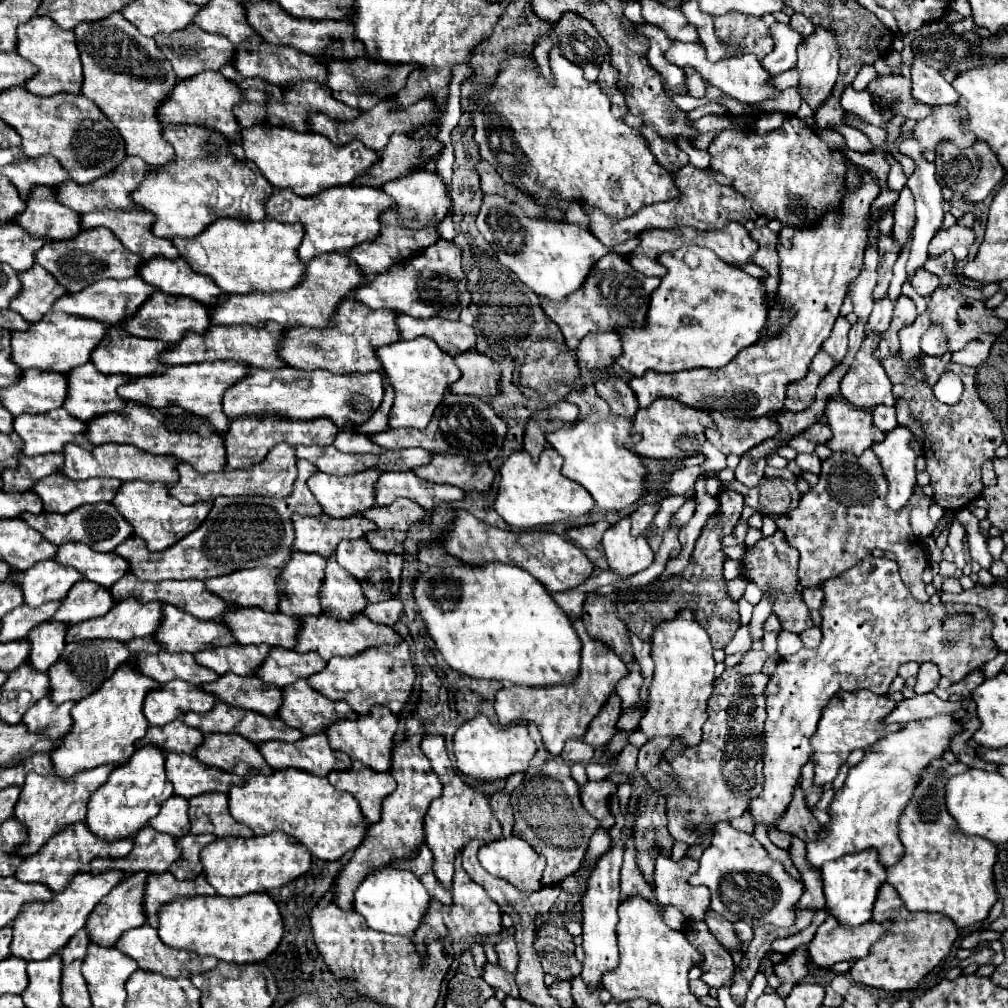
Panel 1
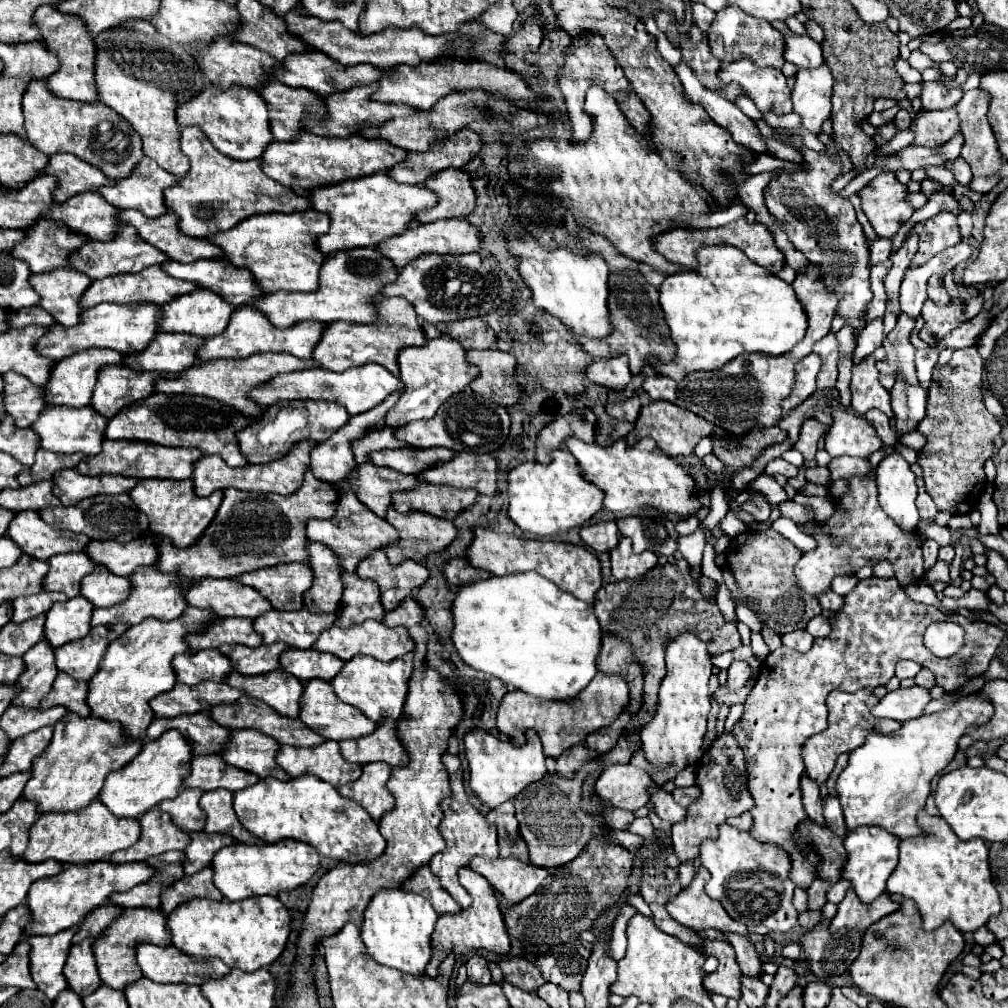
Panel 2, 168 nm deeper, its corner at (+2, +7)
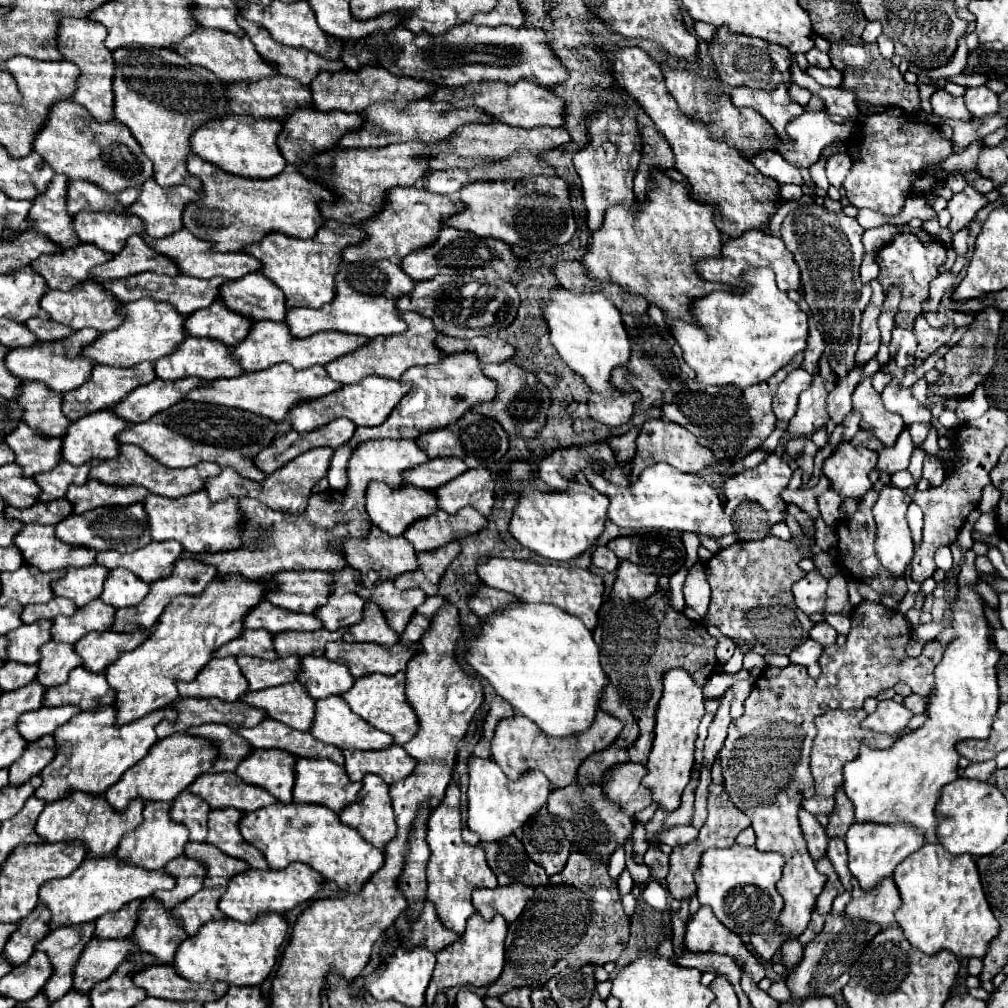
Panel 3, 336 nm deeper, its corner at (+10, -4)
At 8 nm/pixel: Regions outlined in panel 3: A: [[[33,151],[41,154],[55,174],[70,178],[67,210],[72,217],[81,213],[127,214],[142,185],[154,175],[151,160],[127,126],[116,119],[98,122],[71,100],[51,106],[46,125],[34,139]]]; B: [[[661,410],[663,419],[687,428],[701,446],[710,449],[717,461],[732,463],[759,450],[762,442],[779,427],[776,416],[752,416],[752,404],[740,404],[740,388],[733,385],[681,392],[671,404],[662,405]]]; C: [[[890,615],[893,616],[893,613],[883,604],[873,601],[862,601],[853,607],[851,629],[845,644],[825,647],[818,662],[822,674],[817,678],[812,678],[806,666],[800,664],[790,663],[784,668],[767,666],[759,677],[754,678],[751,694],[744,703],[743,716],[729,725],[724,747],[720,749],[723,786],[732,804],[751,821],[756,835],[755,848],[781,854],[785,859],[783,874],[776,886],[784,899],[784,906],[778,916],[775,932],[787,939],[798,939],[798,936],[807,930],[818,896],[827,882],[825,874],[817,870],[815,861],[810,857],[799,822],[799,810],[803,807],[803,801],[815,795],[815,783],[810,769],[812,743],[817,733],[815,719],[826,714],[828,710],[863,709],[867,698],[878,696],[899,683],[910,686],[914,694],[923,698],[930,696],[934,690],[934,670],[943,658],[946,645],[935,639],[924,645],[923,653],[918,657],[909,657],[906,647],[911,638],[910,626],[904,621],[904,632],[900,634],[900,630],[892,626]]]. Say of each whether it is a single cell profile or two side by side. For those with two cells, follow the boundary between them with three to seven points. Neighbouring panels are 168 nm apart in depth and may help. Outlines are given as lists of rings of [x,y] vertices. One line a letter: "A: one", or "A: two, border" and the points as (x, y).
A: two, border (70, 181), (73, 179), (89, 181), (107, 192), (116, 192), (134, 186), (140, 187)
B: one
C: one

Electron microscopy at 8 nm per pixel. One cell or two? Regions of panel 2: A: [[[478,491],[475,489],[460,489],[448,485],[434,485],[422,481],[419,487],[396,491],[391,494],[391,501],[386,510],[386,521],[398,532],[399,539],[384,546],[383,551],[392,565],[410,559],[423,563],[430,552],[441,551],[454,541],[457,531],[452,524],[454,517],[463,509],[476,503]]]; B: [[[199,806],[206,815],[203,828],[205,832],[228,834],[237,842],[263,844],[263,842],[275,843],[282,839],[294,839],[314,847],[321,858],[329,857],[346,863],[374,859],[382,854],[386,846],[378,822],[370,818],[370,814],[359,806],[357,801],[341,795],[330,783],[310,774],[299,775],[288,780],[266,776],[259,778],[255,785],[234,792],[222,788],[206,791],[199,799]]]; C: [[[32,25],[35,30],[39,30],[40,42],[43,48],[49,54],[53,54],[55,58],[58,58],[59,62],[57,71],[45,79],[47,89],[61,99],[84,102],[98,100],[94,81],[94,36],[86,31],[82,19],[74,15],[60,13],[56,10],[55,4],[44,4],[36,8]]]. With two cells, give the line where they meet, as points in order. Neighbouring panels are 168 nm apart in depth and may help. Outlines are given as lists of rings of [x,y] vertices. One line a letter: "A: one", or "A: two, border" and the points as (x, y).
A: two, border (392, 505), (403, 512), (408, 509), (421, 510), (425, 513), (451, 520)
B: two, border (233, 792), (232, 807), (237, 819), (262, 842)
C: one

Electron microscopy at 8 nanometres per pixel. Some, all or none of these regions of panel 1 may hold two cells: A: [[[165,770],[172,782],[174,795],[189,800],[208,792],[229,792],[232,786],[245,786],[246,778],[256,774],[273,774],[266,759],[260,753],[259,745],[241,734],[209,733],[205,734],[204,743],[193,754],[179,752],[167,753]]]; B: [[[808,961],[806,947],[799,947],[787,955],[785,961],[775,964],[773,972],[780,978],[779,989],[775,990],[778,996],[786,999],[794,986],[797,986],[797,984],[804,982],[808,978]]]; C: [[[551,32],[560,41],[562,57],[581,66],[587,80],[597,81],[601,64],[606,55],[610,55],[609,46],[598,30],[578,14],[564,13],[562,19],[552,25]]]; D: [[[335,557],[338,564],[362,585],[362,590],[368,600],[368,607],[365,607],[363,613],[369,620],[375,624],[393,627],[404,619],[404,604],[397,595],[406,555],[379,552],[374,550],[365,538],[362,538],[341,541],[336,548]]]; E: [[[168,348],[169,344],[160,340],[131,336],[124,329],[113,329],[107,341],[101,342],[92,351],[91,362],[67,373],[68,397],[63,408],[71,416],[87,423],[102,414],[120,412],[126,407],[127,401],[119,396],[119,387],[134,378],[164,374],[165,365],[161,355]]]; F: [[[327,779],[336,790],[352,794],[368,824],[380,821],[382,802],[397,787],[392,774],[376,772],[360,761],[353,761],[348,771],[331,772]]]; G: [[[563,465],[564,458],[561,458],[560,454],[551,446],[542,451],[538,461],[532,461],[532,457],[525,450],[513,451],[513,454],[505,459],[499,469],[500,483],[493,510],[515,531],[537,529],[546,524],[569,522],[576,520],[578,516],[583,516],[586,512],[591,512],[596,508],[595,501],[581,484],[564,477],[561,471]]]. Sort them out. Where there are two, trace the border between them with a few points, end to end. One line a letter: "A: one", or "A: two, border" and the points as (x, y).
A: two, border (192, 754), (203, 763), (219, 767), (243, 777)
B: one
C: one
D: two, border (396, 597), (384, 598), (381, 601), (368, 603)
E: two, border (91, 361), (98, 369), (105, 373), (124, 373), (131, 378)
F: one
G: one

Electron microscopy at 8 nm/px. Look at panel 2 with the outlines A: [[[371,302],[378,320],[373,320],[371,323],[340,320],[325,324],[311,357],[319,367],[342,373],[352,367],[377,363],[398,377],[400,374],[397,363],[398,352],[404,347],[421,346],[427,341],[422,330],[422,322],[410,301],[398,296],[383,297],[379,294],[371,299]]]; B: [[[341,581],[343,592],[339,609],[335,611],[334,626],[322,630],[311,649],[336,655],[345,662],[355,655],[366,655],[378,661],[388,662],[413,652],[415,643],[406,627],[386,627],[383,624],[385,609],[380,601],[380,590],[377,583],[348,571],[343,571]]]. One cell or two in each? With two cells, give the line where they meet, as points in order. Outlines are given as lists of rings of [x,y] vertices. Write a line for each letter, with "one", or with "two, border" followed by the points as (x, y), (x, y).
A: one
B: two, border (382, 622), (380, 620), (367, 619), (360, 624), (352, 624), (345, 628), (334, 626)

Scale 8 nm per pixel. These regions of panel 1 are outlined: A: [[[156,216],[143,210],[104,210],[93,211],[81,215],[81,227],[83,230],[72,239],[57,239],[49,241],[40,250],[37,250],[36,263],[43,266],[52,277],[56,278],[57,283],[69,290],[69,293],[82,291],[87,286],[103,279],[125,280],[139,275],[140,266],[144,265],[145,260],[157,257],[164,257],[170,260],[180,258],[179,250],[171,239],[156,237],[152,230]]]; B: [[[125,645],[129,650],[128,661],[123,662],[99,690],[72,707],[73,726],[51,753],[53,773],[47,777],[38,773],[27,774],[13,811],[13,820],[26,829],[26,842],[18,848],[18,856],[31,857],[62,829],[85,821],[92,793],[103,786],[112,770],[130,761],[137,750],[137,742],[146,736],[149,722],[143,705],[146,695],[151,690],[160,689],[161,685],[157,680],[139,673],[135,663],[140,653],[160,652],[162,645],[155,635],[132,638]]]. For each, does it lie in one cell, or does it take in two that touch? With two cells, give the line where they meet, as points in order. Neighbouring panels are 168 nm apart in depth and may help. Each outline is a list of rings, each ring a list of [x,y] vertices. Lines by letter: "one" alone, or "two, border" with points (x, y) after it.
A: two, border (83, 229), (97, 226), (106, 227), (125, 248), (145, 259)
B: two, border (118, 765), (116, 763), (98, 765), (94, 768), (77, 772), (69, 779), (52, 773)

